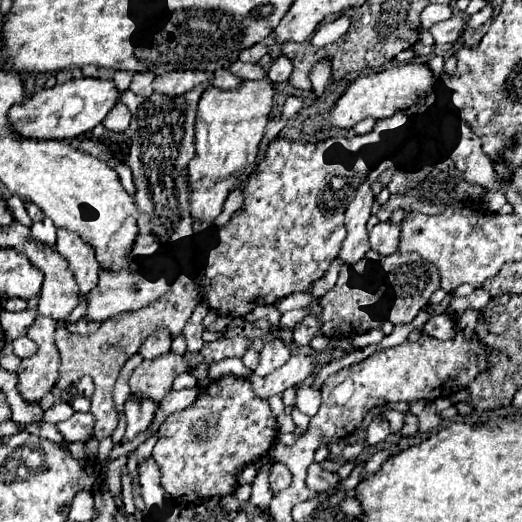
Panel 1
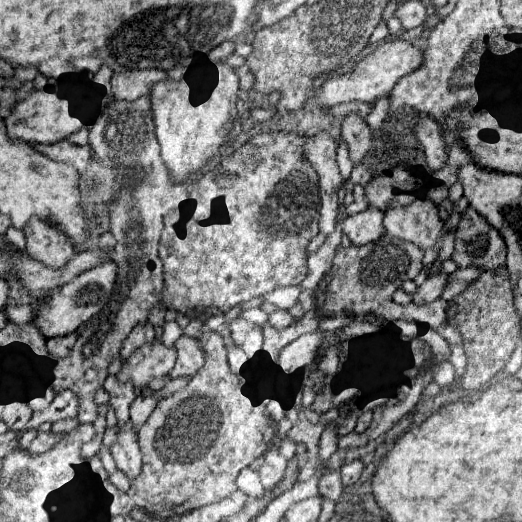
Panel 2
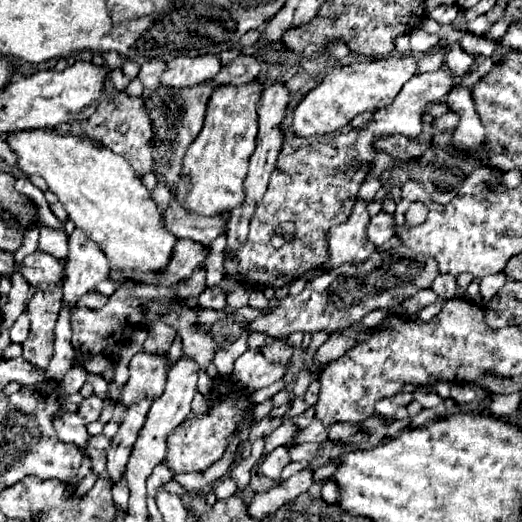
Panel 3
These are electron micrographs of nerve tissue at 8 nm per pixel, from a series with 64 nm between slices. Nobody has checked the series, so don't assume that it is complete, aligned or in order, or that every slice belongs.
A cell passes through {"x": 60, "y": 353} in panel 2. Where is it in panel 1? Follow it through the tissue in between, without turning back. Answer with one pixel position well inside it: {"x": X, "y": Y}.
{"x": 84, "y": 329}

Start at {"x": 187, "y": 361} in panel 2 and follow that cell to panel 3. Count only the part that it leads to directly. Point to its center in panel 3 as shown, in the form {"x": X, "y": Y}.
{"x": 333, "y": 302}

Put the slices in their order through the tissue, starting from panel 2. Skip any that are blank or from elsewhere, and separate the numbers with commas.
2, 1, 3

